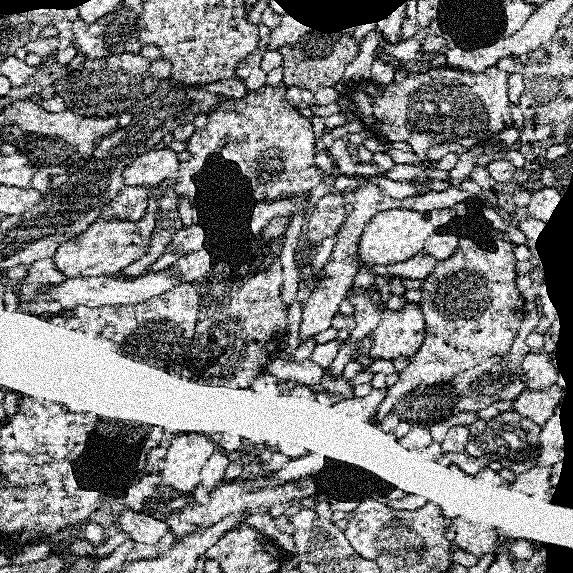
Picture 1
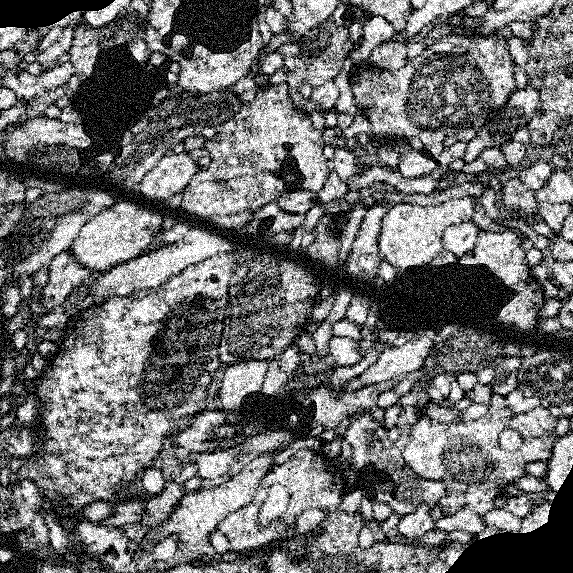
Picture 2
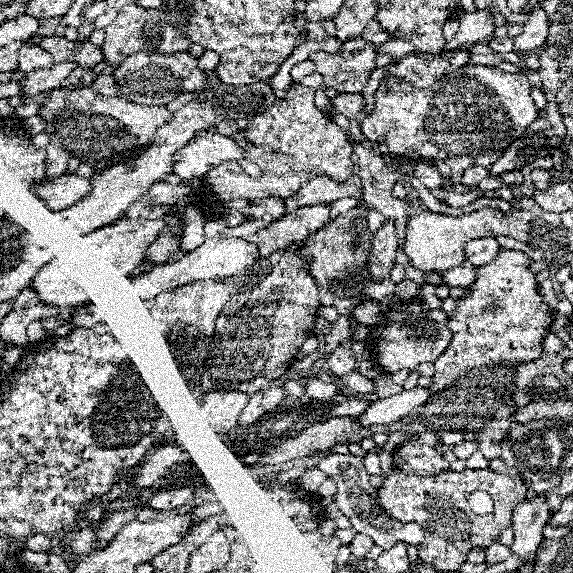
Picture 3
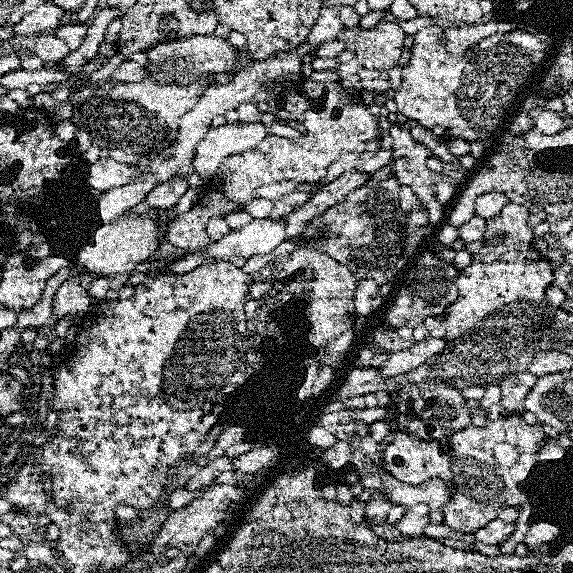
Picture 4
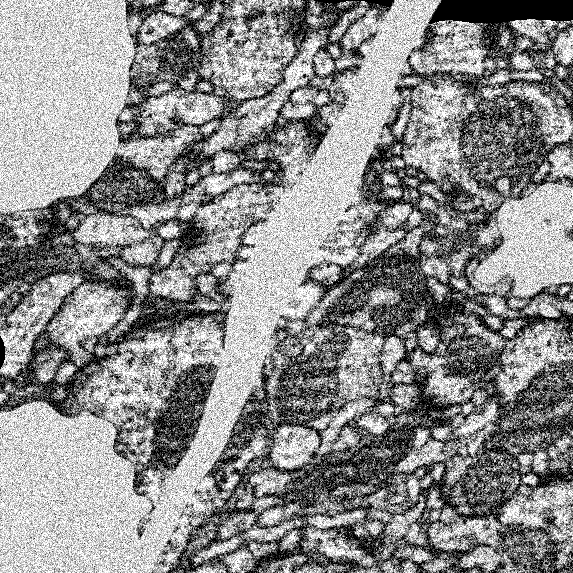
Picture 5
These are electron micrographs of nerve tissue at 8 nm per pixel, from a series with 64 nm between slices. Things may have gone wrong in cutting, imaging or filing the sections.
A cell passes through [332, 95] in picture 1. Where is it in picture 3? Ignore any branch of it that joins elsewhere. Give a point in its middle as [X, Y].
[349, 106]

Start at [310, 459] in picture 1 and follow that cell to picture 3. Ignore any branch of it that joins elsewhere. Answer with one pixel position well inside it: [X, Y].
[386, 411]

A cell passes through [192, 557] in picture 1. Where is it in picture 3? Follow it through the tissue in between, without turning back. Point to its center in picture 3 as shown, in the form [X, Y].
[139, 542]

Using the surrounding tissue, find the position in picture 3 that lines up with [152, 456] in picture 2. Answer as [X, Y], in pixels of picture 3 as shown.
[97, 489]

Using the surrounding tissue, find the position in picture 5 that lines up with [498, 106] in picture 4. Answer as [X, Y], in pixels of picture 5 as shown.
[502, 155]

